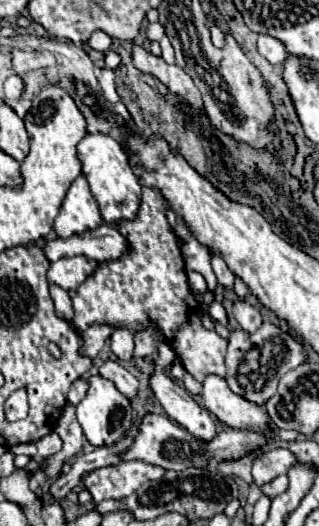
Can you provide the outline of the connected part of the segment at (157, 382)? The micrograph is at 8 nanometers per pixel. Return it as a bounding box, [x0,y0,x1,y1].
[148,342,218,442]

